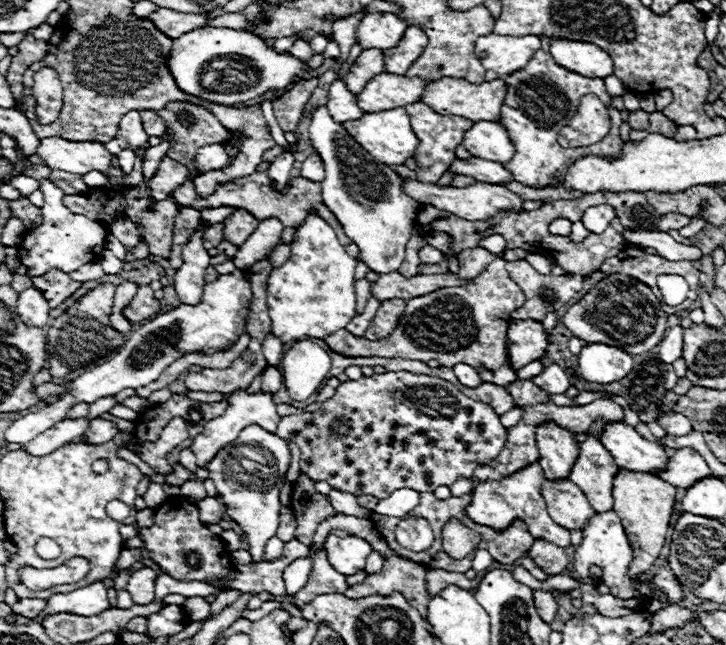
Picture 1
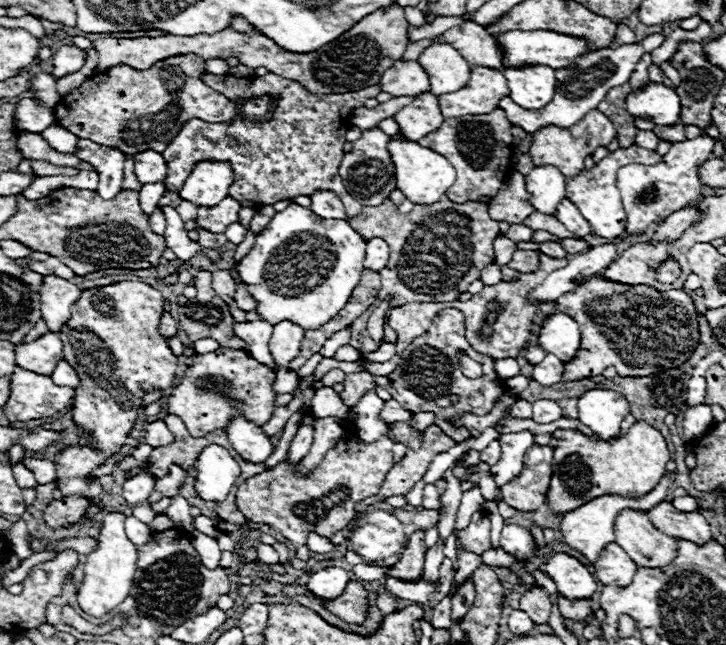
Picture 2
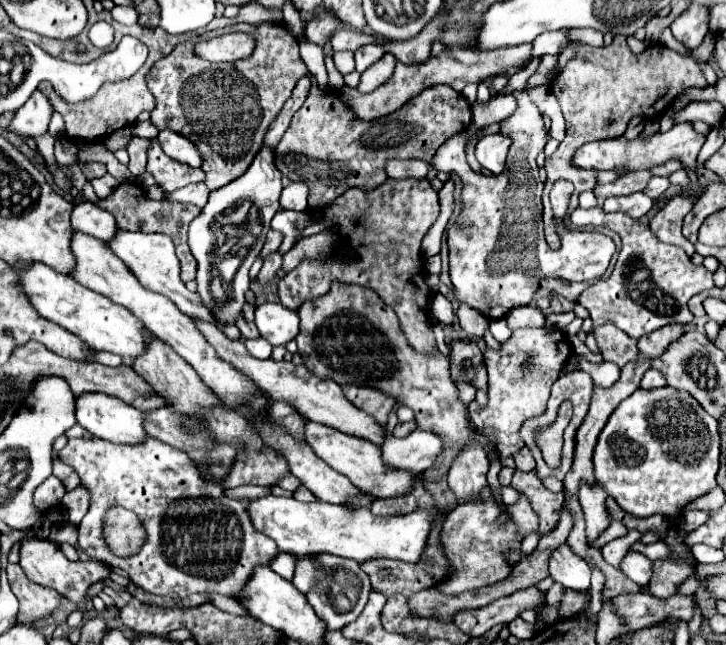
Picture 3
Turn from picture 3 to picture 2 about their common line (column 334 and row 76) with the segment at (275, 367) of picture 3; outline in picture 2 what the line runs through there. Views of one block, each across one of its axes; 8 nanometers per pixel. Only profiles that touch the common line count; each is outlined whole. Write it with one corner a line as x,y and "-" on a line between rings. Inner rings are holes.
400,62
380,78
380,90
392,96
420,96
430,90
430,78
418,62

